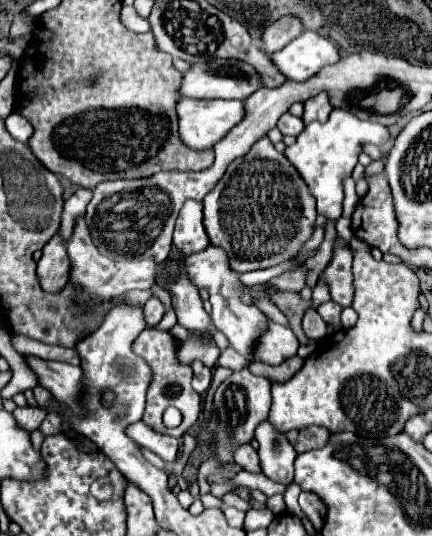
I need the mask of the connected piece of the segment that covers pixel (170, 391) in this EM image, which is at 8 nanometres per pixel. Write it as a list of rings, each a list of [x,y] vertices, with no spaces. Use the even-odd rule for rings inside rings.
[[[145,328],[137,340],[133,342],[133,352],[143,358],[151,372],[153,372],[153,378],[151,378],[151,384],[147,388],[147,406],[145,406],[145,414],[143,414],[143,420],[149,422],[149,426],[153,426],[157,432],[161,434],[169,434],[173,438],[181,439],[183,434],[187,434],[191,430],[191,426],[199,420],[199,414],[201,414],[201,396],[191,388],[191,368],[189,366],[181,366],[175,358],[177,354],[177,340],[169,334],[169,332],[161,332],[161,330],[149,330]],[[169,406],[175,406],[175,408],[181,408],[181,414],[183,414],[183,422],[177,426],[177,428],[167,428],[163,424],[163,412],[165,408]]]

